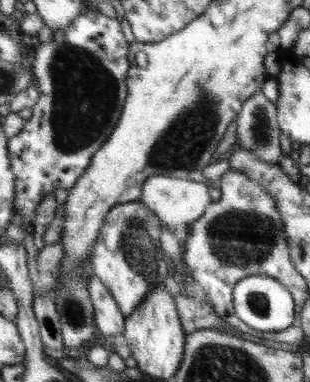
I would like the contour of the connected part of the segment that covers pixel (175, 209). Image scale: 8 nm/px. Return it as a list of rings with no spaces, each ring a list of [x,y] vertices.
[[[153,175],[148,176],[142,184],[142,197],[140,198],[143,204],[149,210],[152,210],[160,220],[167,224],[167,230],[175,234],[178,238],[179,245],[183,250],[182,258],[185,256],[185,242],[189,238],[193,223],[196,222],[205,209],[212,203],[209,195],[209,187],[205,182],[197,182],[189,178]]]

